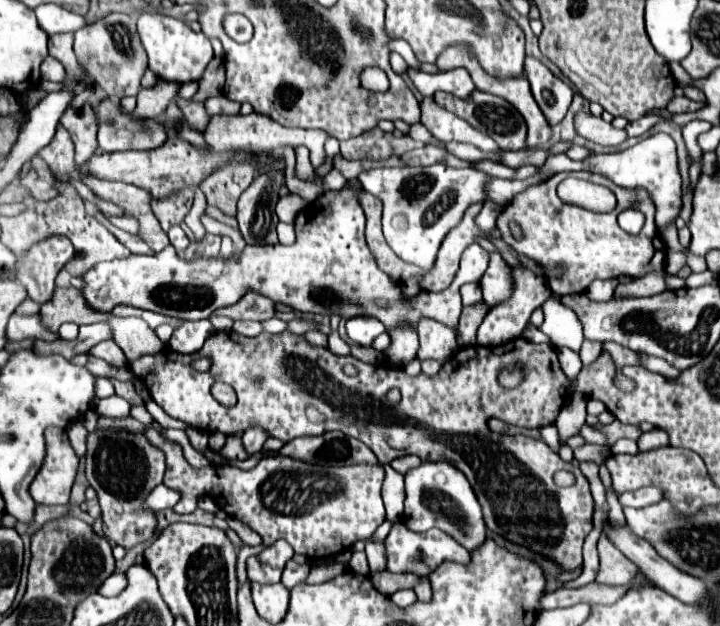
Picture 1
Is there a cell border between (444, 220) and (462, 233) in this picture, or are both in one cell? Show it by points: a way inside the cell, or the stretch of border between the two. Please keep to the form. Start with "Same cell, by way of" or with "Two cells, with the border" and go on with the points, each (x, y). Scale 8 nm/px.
Two cells, with the border (422, 275), (428, 274), (434, 268), (442, 241), (462, 220), (466, 209), (477, 202), (482, 203)

